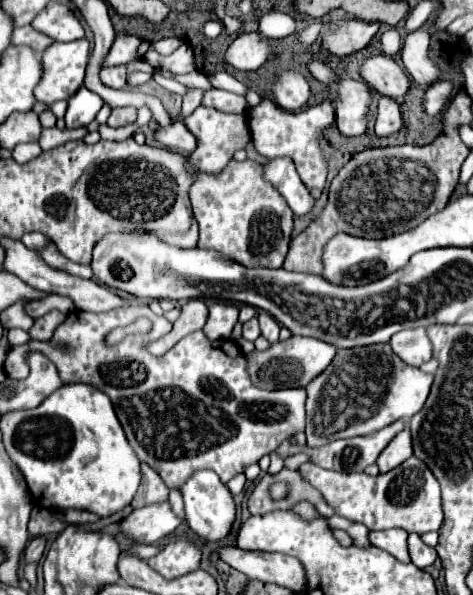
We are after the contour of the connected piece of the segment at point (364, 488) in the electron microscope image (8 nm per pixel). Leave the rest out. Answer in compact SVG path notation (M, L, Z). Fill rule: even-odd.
M410 456L406 462L394 470L378 476L370 474L348 474L324 470L312 462L302 464L302 476L322 492L326 502L336 510L338 516L344 516L352 522L364 524L368 530L388 530L402 528L406 532L424 534L430 530L440 530L442 526L442 490L436 482L436 476L428 470L420 458Z

